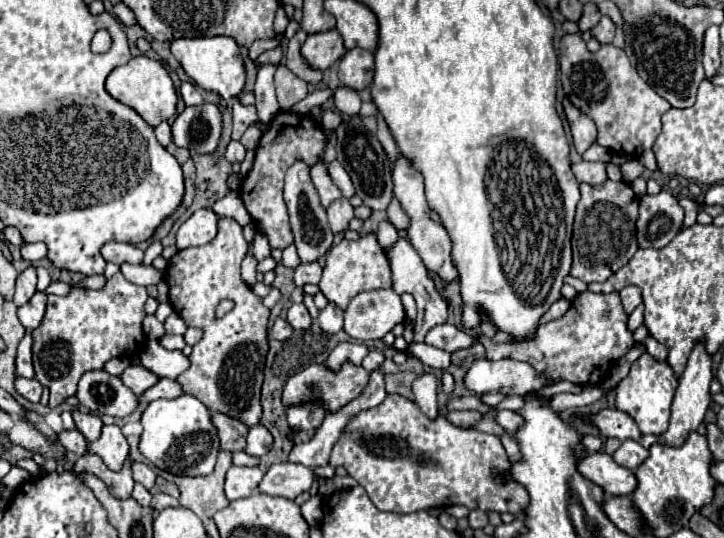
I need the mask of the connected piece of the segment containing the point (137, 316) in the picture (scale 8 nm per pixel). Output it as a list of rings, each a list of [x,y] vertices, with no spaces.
[[[122,272],[108,278],[102,290],[76,288],[66,296],[48,296],[48,308],[42,324],[32,332],[36,380],[50,390],[50,408],[76,394],[80,376],[88,370],[100,370],[114,356],[136,356],[144,348],[142,320],[146,288],[124,278]]]

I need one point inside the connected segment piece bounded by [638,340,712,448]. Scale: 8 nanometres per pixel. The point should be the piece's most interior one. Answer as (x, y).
(692, 399)

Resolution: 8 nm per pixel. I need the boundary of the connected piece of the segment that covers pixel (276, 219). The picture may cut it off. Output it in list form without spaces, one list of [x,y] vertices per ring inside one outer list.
[[[290,110],[278,112],[268,124],[268,130],[262,134],[260,144],[256,148],[254,166],[242,180],[238,194],[252,220],[256,222],[258,230],[270,240],[270,248],[284,250],[286,246],[294,244],[294,234],[290,232],[290,216],[284,202],[284,172],[290,164],[298,160],[302,160],[310,168],[318,164],[324,156],[326,142],[328,138],[324,134],[324,128],[310,114],[296,114]]]

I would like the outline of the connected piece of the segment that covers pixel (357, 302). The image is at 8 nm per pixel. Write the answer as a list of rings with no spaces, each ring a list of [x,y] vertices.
[[[394,288],[358,294],[344,310],[344,332],[354,340],[376,340],[404,320],[400,294]]]

